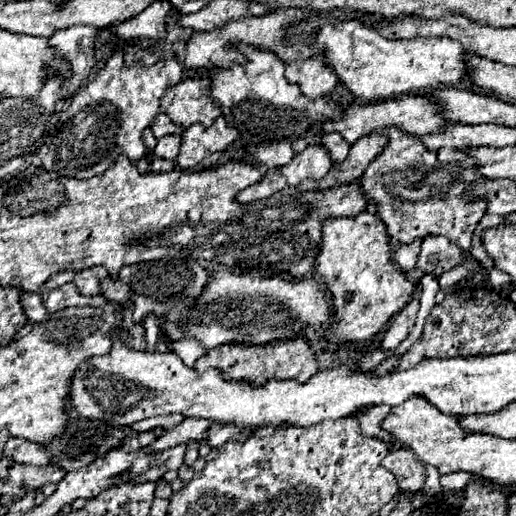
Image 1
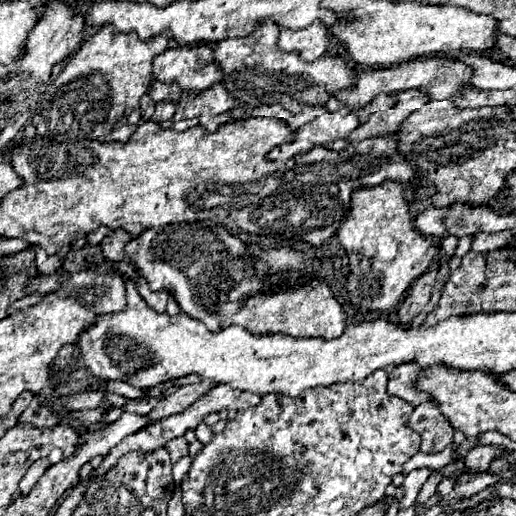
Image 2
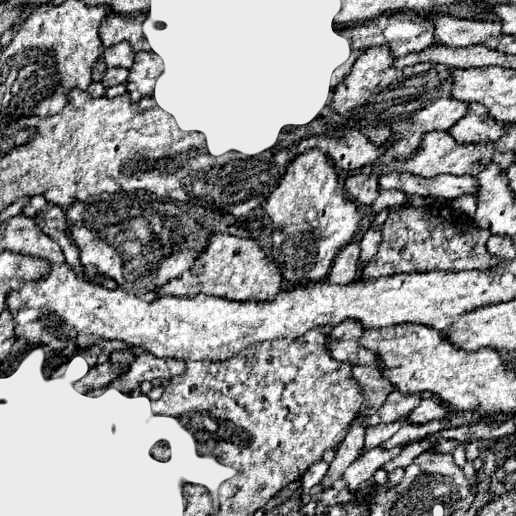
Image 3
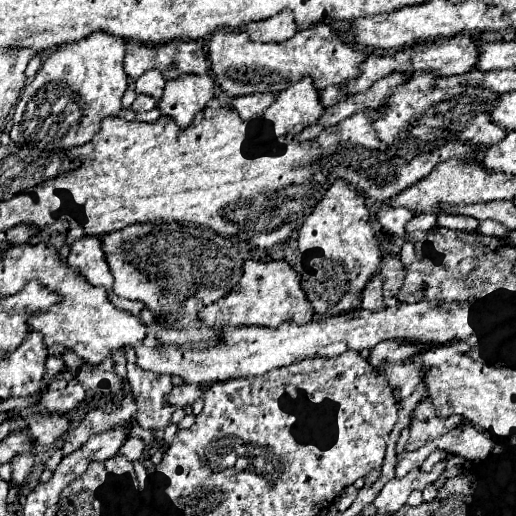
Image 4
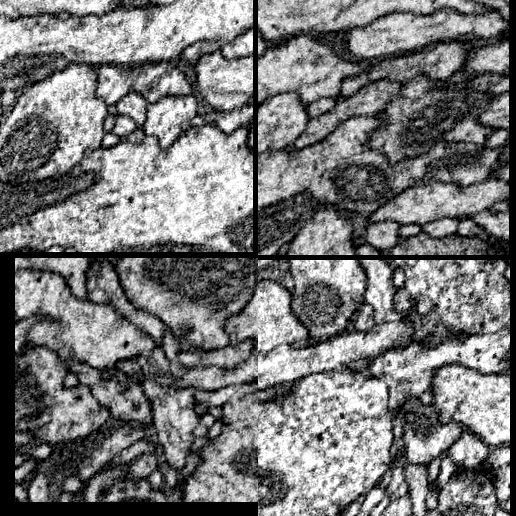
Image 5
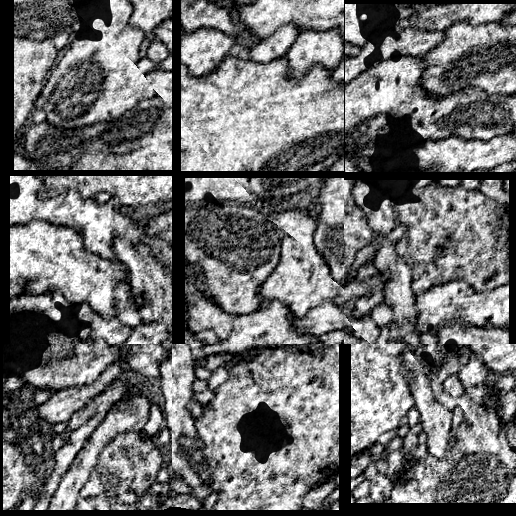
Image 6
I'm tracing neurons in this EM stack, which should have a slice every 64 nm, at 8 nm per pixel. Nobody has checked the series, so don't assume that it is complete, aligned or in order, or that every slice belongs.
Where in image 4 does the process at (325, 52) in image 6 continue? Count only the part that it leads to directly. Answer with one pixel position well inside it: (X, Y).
(298, 107)

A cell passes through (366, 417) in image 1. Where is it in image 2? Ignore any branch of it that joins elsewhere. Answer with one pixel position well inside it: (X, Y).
(403, 383)

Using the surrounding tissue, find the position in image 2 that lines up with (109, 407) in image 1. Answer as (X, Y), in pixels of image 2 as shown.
(132, 368)

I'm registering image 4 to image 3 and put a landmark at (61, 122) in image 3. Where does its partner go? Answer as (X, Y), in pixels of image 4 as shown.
(91, 151)

